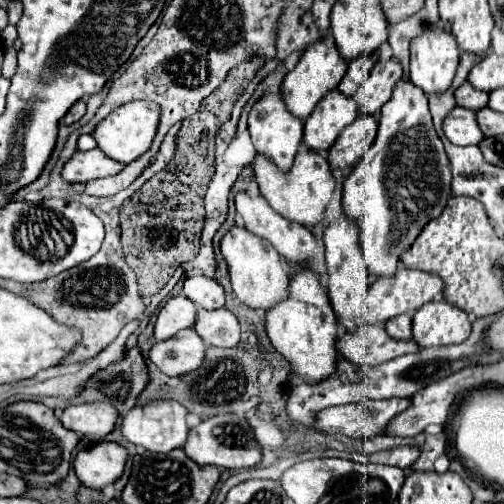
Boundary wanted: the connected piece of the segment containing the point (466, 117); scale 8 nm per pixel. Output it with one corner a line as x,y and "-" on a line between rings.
455,106
443,120
443,132
445,136
457,144
457,146
469,146
479,144
483,138
483,132
477,126
475,112
469,108

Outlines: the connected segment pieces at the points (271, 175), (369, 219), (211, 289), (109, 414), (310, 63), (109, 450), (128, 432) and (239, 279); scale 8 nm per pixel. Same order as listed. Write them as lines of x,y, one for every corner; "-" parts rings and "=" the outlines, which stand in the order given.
301,148
295,156
295,162
291,166
291,170
283,172
279,170
273,160
265,158
263,154
257,154
253,160
253,170
255,170
255,180
259,184
261,194
269,200
269,204
283,214
285,218
299,222
307,228
321,224
323,222
323,214
325,208
333,196
333,188
335,188
335,180
331,176
327,158
323,158
317,150
311,148
=
401,76
397,86
393,88
393,98
381,108
377,122
379,128
375,142
363,154
363,158
357,162
351,176
343,184
343,212
359,220
365,264
373,278
395,274
395,270
399,268
399,254
413,244
417,234
431,218
437,218
441,214
447,200
451,198
449,160
443,150
443,142
439,140
431,122
427,94
419,86
415,86
409,76
=
205,276
185,278
183,294
191,302
195,302
199,308
205,308
205,310
221,308
225,304
225,296
223,296
221,284
217,280
213,280
213,278
205,278
=
85,402
67,406
57,412
57,418
77,434
99,434
99,438
105,438
115,428
119,412
109,402
=
325,38
309,44
309,46
305,48
303,56
299,58
297,66
295,66
291,72
287,72
287,76
285,76
283,84
281,84
281,94
283,94
283,98
285,98
287,108
289,108
297,118
305,120
305,118
313,112
315,104
317,104
327,92
331,92
331,90
337,88
337,84
341,82
345,70
347,70
347,60
343,60
341,52
339,52
339,48
337,48
335,44
327,44
=
97,442
77,452
73,468
81,484
101,490
105,484
115,482
125,468
127,450
117,442
=
153,400
145,406
131,408
121,420
121,434
135,446
143,446
149,452
171,452
173,448
181,448
187,438
187,424
185,424
187,408
175,400
=
233,224
227,234
221,238
221,254
229,266
229,276
233,284
233,292
241,302
251,308
269,310
277,300
285,298
287,294
287,270
283,270
281,256
277,250
257,234
249,232
245,226

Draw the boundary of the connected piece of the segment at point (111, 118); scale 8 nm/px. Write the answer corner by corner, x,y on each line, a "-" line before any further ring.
133,100
133,102
127,102
127,104
119,106
107,118
103,118
95,126
93,138
95,138
97,146
109,158
113,158
121,164
129,164
137,156
141,156
145,150
149,150
151,140
153,140
155,130
157,130
157,122
159,122
159,106
157,104
145,102
145,100

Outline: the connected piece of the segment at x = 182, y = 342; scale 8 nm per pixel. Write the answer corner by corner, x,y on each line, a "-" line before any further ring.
185,328
173,338
155,342
149,350
151,362
167,376
181,376
189,370
195,370
197,366
201,366
203,356
205,344
193,328

